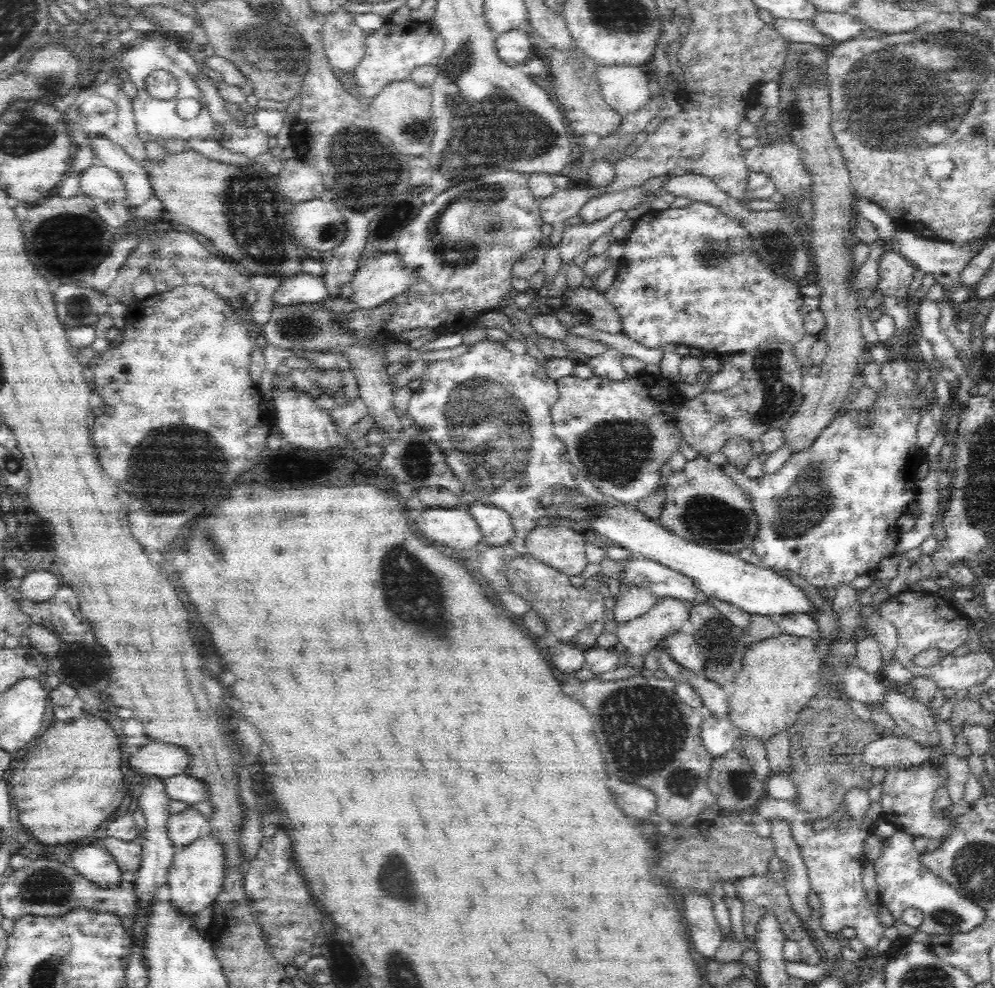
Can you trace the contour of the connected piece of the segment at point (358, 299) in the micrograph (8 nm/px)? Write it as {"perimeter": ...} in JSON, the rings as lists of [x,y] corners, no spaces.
{"perimeter":[[[394,252],[382,254],[378,260],[369,260],[369,262],[361,264],[352,280],[349,281],[352,296],[347,299],[350,300],[350,303],[354,303],[355,311],[374,310],[410,286],[410,277],[404,273],[404,267]]]}

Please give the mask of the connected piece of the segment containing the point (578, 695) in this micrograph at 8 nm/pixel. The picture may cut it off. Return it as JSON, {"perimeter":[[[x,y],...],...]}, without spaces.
{"perimeter":[[[569,676],[562,682],[562,690],[566,692],[566,696],[582,702],[584,708],[592,714],[594,732],[606,758],[608,776],[616,776],[624,782],[638,784],[650,790],[656,799],[655,814],[662,816],[662,821],[671,823],[688,816],[696,817],[700,810],[709,806],[716,807],[707,785],[713,756],[701,741],[700,714],[680,700],[675,688],[676,682],[672,680],[642,676],[616,681],[604,681],[596,677],[584,682]]]}

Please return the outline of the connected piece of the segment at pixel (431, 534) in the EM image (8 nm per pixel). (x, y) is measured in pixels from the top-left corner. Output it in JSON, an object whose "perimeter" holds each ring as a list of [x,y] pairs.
{"perimeter":[[[464,506],[456,508],[426,507],[416,516],[410,514],[413,530],[418,530],[428,542],[436,542],[451,549],[470,550],[480,542],[480,529]]]}

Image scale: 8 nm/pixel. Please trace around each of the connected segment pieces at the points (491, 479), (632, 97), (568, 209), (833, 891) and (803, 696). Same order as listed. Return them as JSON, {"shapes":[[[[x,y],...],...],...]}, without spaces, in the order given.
{"shapes":[[[[492,336],[486,339],[475,342],[470,346],[470,349],[459,355],[457,357],[452,357],[450,359],[442,359],[439,361],[432,361],[429,367],[424,371],[421,376],[421,387],[414,390],[411,394],[411,398],[407,407],[407,414],[410,416],[416,425],[423,428],[428,437],[438,450],[442,451],[444,455],[444,460],[448,463],[448,468],[456,475],[456,478],[460,483],[462,483],[463,492],[468,492],[476,498],[476,503],[492,505],[502,510],[506,511],[510,515],[510,521],[512,521],[512,530],[514,531],[514,536],[508,544],[502,544],[502,546],[487,547],[482,551],[482,562],[480,562],[480,574],[487,578],[491,582],[494,590],[499,590],[500,592],[508,591],[508,581],[506,581],[506,575],[504,575],[504,568],[506,568],[506,562],[516,558],[516,556],[522,556],[526,554],[525,538],[528,536],[532,528],[536,528],[536,518],[544,516],[546,512],[545,507],[540,503],[540,496],[542,494],[551,493],[551,490],[555,487],[574,487],[575,477],[573,477],[573,471],[571,468],[570,461],[566,456],[565,445],[554,437],[552,432],[552,419],[550,419],[550,408],[554,404],[555,400],[558,400],[559,390],[557,387],[557,381],[550,381],[544,373],[544,367],[537,364],[535,357],[529,354],[514,353],[511,351],[505,343],[495,341]]],[[[626,65],[595,67],[603,99],[620,118],[643,109],[652,96],[644,69]]],[[[572,187],[564,190],[558,189],[548,200],[539,202],[541,220],[543,223],[552,225],[552,233],[549,235],[550,241],[544,248],[544,253],[547,253],[550,248],[558,248],[564,230],[567,228],[564,221],[576,217],[580,208],[595,197],[599,197],[599,192],[594,188],[578,190]]],[[[858,788],[846,792],[843,802],[846,804],[848,814],[853,816],[851,825],[843,831],[840,831],[835,824],[828,829],[814,831],[811,829],[815,821],[812,815],[802,813],[796,805],[791,804],[790,800],[778,800],[768,794],[759,799],[756,810],[770,824],[774,819],[786,819],[791,822],[791,833],[806,865],[810,890],[818,895],[820,926],[826,934],[831,936],[845,926],[852,927],[856,931],[856,939],[864,945],[865,950],[874,950],[878,942],[884,938],[885,929],[878,923],[878,904],[866,898],[862,885],[862,863],[860,863],[864,859],[862,851],[864,839],[874,833],[874,823],[868,827],[860,827],[862,816],[871,802],[868,801],[868,791],[864,792]]],[[[781,634],[774,637],[767,637],[765,640],[752,643],[749,648],[744,652],[741,668],[739,672],[735,675],[734,684],[735,690],[729,702],[729,717],[731,718],[732,724],[739,730],[739,734],[749,734],[750,736],[755,736],[763,741],[764,750],[766,753],[766,760],[769,763],[770,769],[773,772],[783,772],[789,773],[791,770],[790,762],[790,741],[789,734],[787,733],[790,724],[793,724],[798,719],[798,714],[806,707],[806,704],[809,704],[811,699],[814,699],[818,694],[820,694],[822,689],[821,677],[819,672],[819,666],[823,660],[823,656],[826,652],[828,642],[822,638],[812,639],[810,637],[802,636],[789,636],[786,634]]]]}

